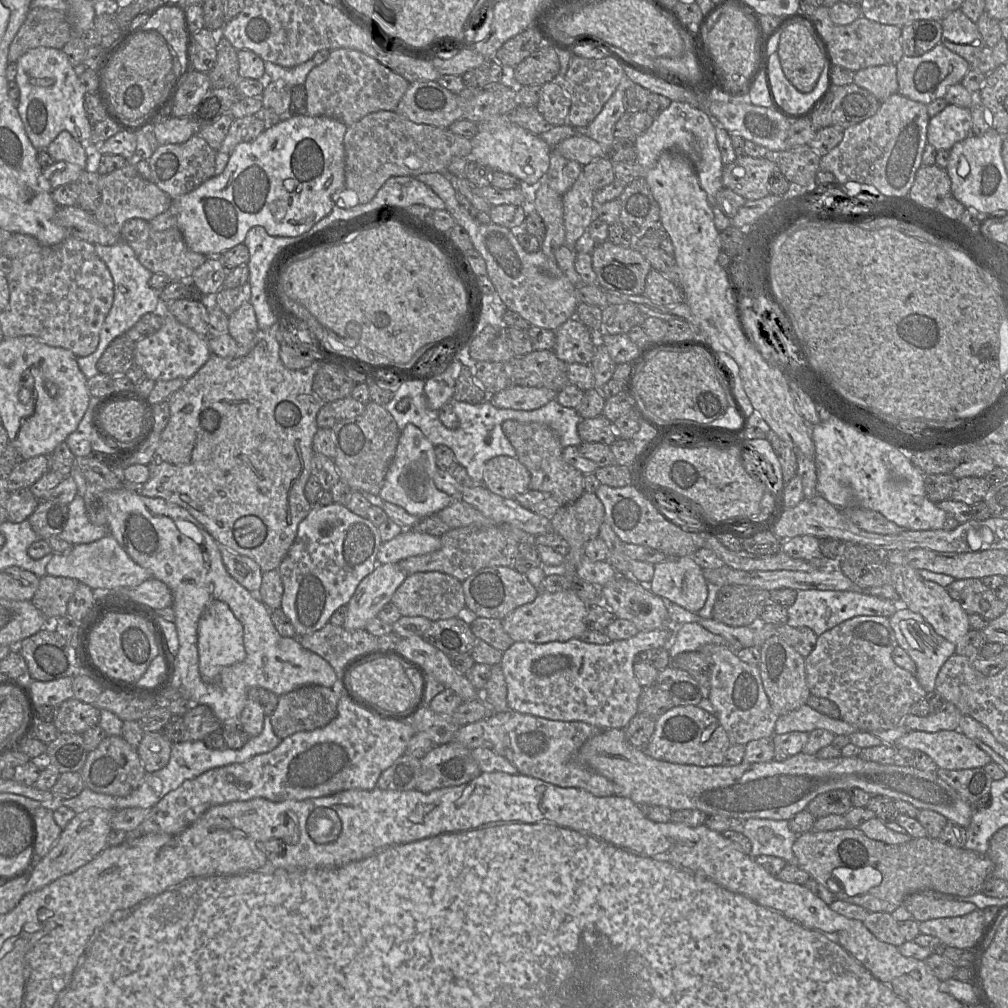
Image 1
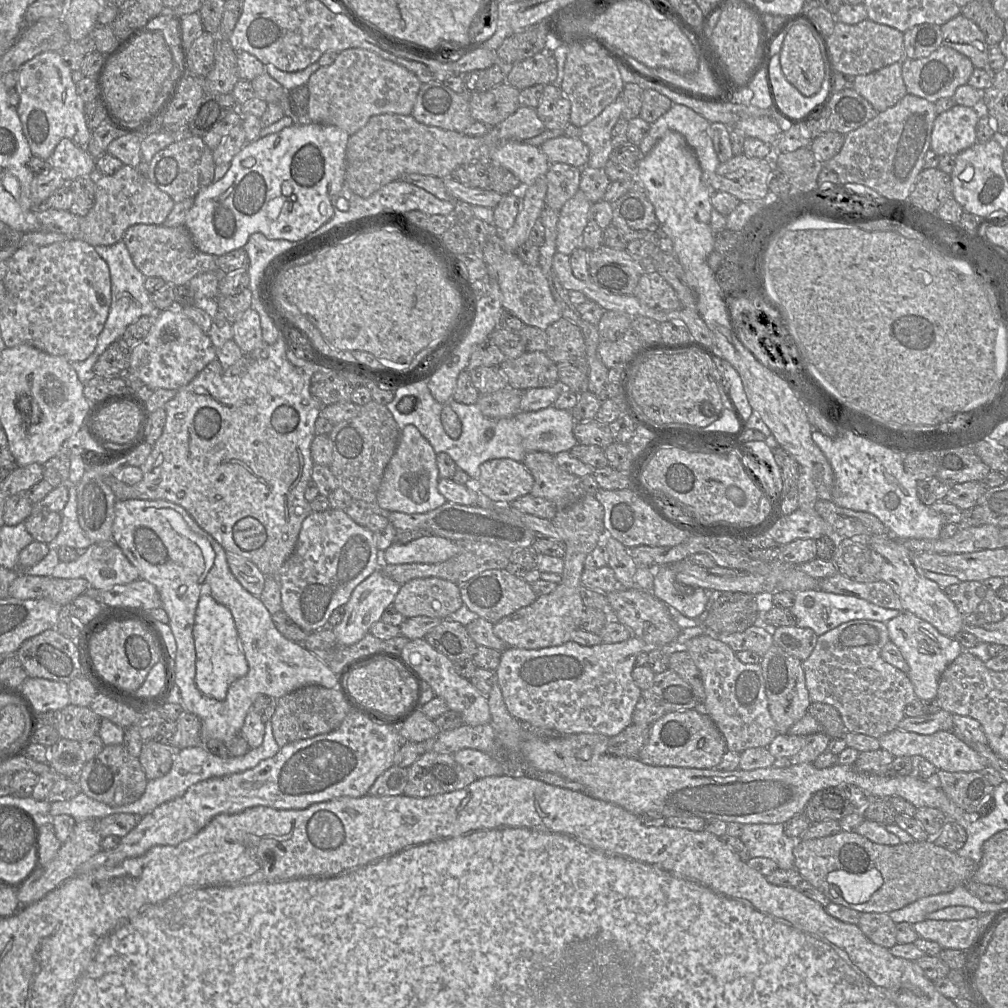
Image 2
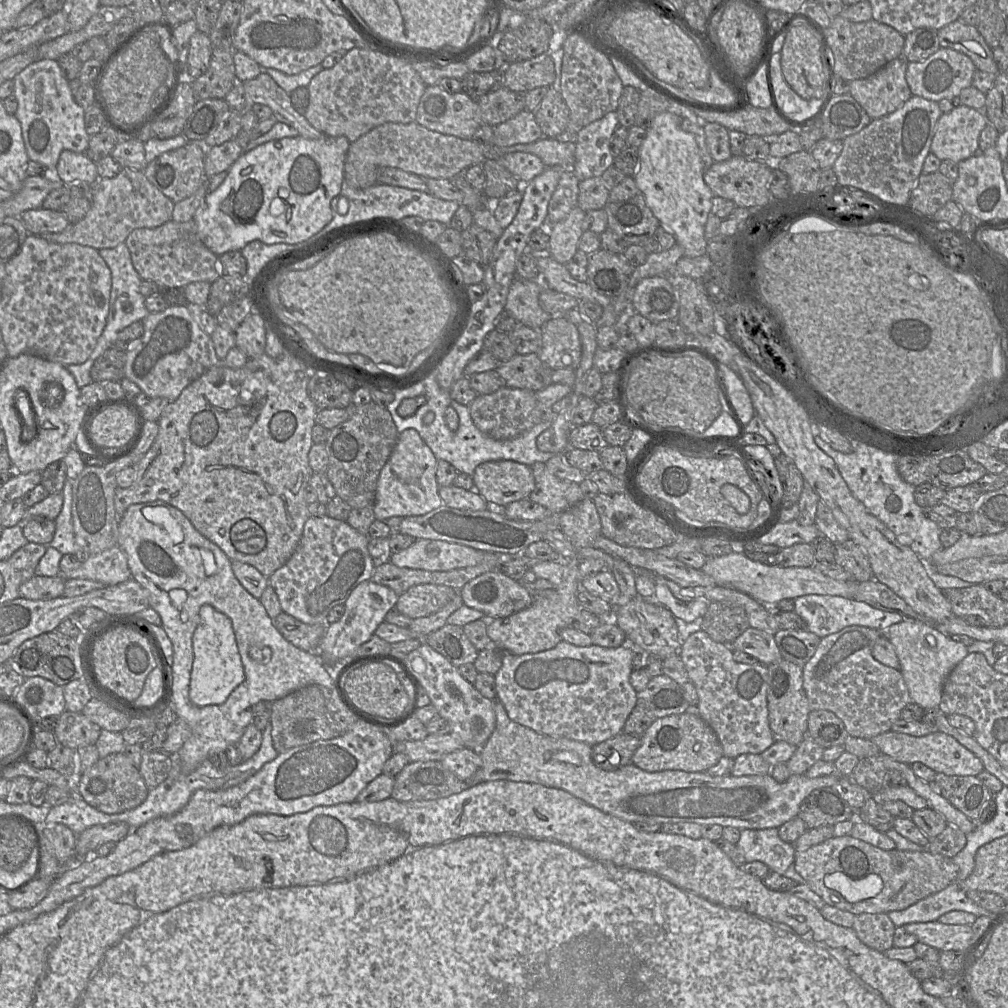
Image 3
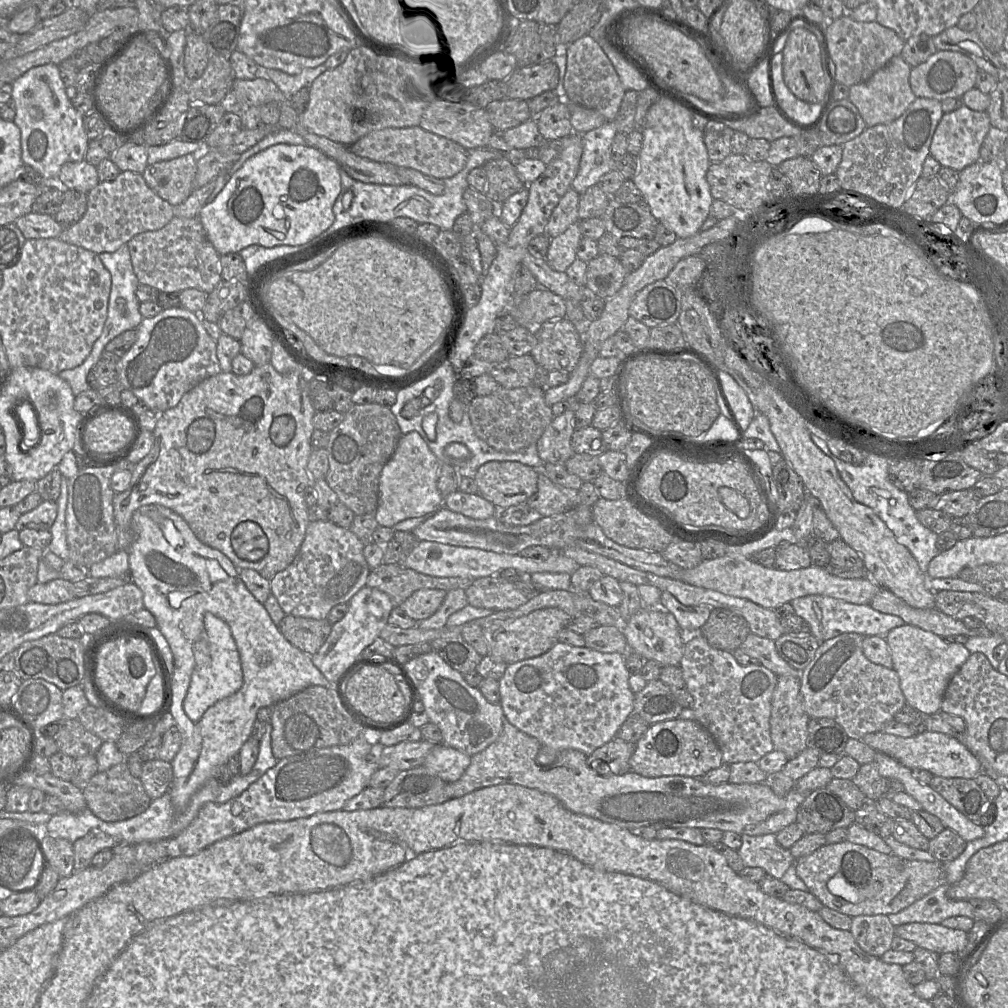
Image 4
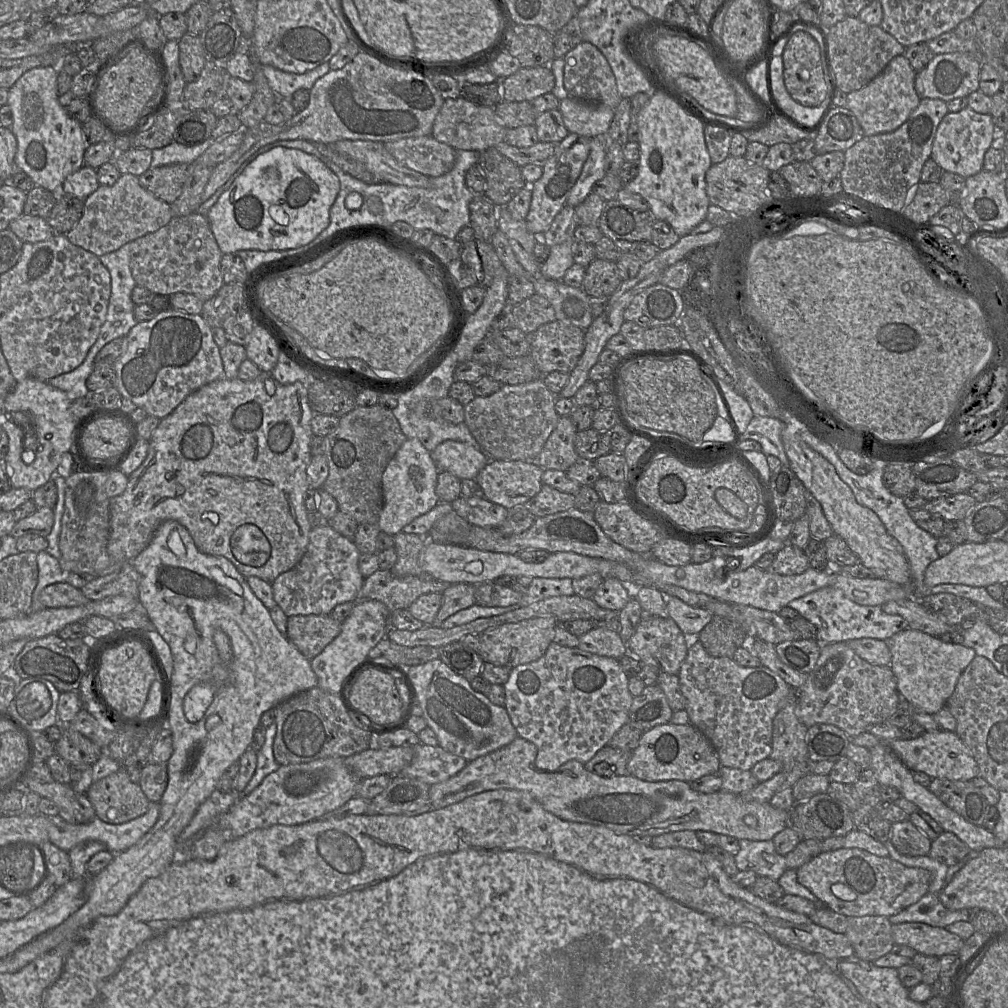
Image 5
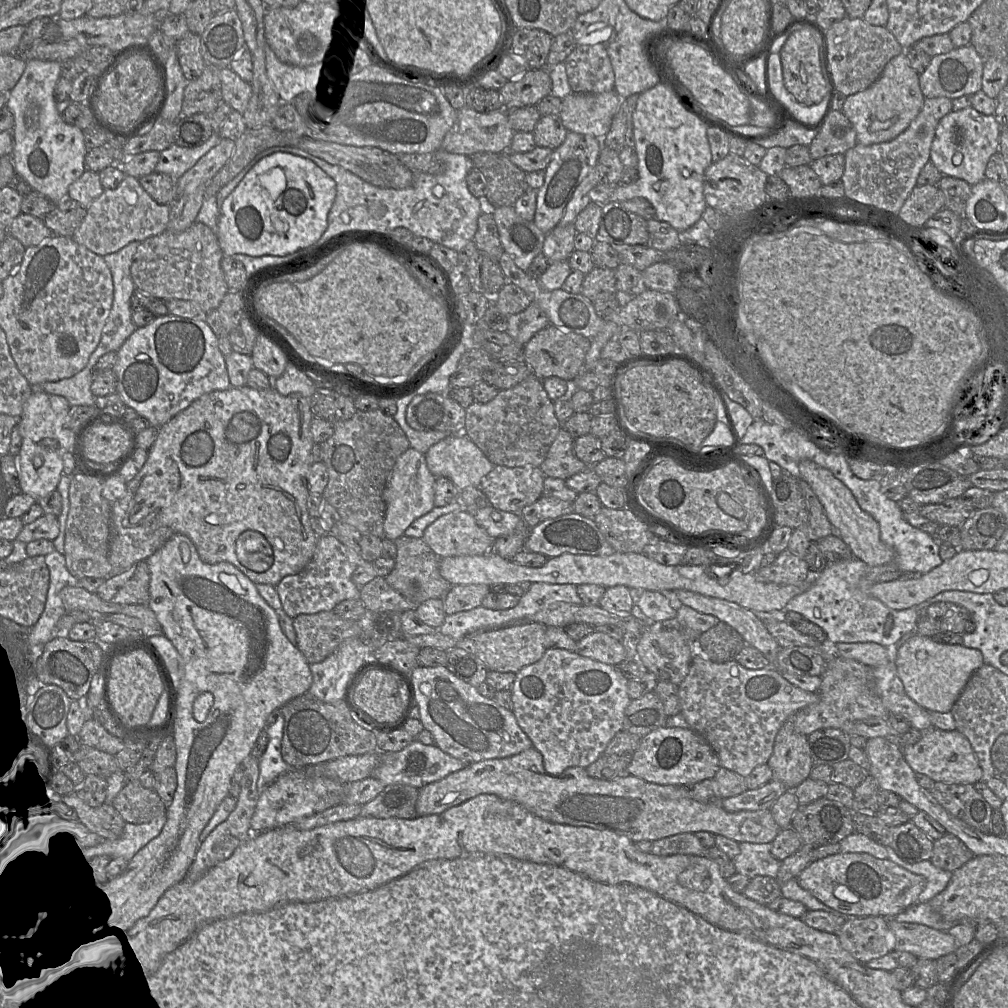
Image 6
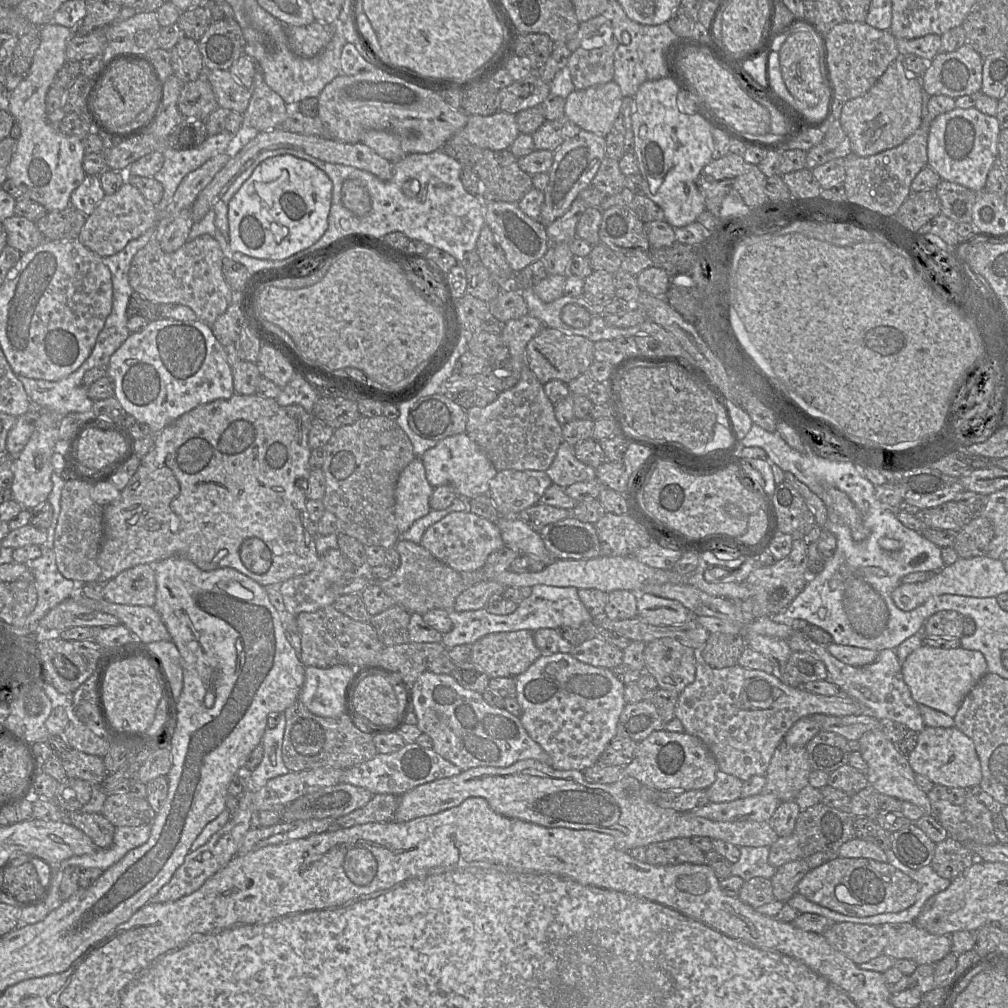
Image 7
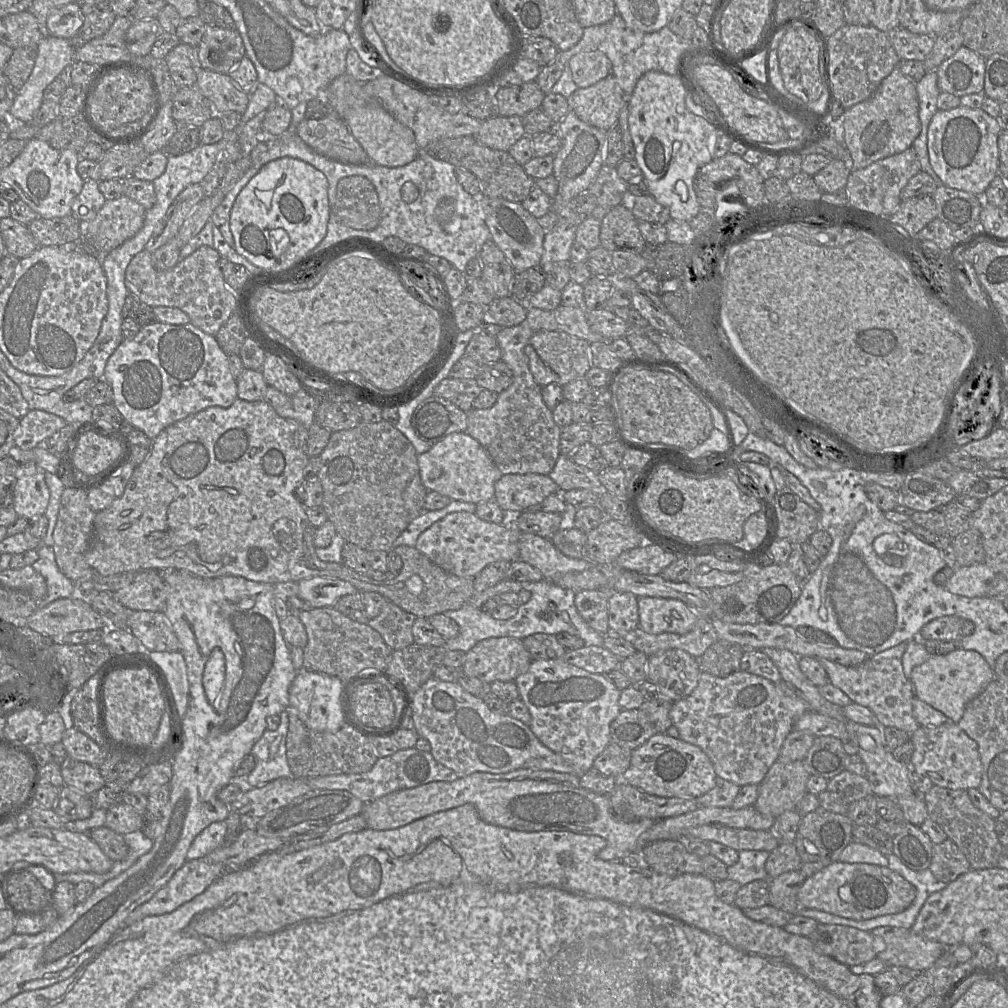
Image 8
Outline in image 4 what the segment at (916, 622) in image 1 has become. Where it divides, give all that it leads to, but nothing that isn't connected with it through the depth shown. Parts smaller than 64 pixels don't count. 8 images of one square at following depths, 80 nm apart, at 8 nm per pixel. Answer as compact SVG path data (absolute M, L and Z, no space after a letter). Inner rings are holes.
M904 624L885 635L892 655L893 669L898 673L906 703L918 711L932 715L941 711L947 686L971 653L962 644L950 643L945 638L919 627Z

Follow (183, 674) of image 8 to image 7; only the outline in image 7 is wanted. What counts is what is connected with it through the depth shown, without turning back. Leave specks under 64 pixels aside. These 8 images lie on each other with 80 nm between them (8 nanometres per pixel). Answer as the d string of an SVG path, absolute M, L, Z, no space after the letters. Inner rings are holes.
M171 640L148 643L151 655L163 666L170 682L173 698L177 701L183 688L181 655Z

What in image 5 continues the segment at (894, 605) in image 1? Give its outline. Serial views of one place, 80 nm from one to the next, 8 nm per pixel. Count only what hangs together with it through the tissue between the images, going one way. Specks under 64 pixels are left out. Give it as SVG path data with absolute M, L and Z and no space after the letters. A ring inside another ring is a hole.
M831 586L823 587L792 600L788 606L816 627L817 641L821 645L848 642L860 638L887 641L894 634L908 628L908 623L903 617L889 615L882 610L881 606L859 605L848 599L841 589Z

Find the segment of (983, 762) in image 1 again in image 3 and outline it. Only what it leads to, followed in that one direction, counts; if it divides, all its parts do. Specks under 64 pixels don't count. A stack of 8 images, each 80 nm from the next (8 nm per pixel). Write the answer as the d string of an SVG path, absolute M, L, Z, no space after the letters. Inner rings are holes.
M888 731L871 739L881 754L890 756L896 761L913 764L920 762L933 769L936 773L949 776L977 776L984 771L982 761L969 749L959 743L954 737L944 732L934 732L916 737L900 732Z

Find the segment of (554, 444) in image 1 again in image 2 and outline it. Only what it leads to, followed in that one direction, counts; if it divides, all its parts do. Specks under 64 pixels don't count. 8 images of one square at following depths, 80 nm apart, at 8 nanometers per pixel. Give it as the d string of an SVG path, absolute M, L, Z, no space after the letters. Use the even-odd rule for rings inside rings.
M529 452L522 462L534 479L530 494L552 502L557 509L569 506L584 494L581 478L560 468L554 455Z

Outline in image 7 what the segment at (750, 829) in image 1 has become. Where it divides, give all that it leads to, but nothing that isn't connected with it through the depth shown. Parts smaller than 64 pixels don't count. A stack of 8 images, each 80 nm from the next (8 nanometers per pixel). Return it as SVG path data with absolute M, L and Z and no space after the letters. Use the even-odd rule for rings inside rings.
M768 846L761 847L739 847L740 858L731 865L731 873L744 881L755 877L771 879L778 868L769 863Z

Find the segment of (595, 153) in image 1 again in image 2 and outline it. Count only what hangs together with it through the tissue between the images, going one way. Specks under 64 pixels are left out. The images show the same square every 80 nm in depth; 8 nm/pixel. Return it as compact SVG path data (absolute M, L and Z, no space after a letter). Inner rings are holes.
M559 136L539 146L550 163L564 163L583 168L588 163L589 148L580 138Z

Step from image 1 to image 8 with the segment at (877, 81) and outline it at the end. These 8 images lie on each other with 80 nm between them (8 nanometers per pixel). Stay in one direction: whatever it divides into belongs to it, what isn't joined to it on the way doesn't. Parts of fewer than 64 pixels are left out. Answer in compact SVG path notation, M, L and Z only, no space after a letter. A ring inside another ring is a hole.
M896 66L893 71L882 80L876 91L865 101L845 110L840 119L841 144L850 154L850 171L856 171L886 157L901 153L910 148L921 132L919 119L919 101L916 82L906 77Z

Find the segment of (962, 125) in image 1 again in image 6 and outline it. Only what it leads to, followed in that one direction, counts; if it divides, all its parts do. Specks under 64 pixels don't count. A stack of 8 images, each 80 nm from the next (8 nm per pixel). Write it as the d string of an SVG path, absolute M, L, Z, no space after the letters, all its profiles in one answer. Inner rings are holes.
M973 107L951 111L936 128L931 145L930 161L944 176L950 176L976 185L983 181L990 157L1000 148L1001 126L994 115L983 115Z

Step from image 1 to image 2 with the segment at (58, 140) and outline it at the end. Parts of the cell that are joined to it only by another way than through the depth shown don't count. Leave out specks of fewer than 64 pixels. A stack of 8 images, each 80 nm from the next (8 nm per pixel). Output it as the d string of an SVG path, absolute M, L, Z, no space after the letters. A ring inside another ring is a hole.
M62 139L50 157L51 167L58 169L65 179L73 181L81 176L95 176L96 160L70 139Z

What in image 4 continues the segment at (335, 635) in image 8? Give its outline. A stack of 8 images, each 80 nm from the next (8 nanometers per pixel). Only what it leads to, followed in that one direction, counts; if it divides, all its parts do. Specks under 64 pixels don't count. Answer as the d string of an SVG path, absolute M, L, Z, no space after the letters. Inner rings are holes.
M285 615L278 628L285 639L305 654L312 656L324 644L331 632L332 624L327 619Z

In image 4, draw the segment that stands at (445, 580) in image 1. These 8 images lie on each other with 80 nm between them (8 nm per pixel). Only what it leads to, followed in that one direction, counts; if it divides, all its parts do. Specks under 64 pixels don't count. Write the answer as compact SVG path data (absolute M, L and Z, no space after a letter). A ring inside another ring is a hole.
M420 589L398 607L418 622L432 616L441 606L446 594L447 591L441 589Z

